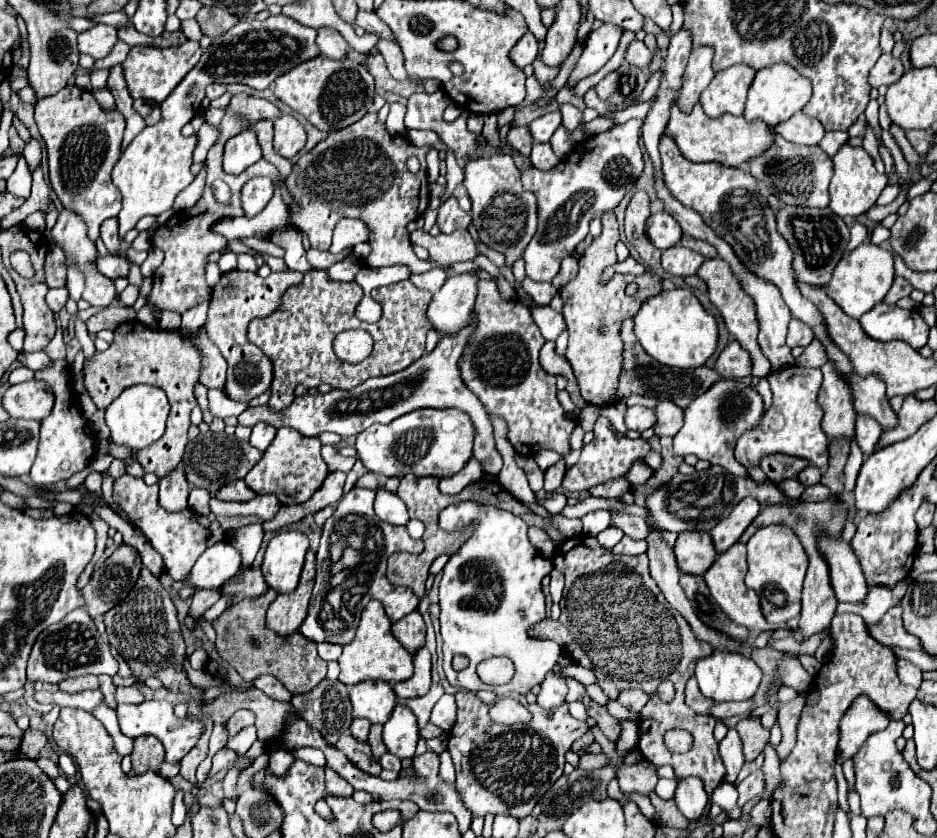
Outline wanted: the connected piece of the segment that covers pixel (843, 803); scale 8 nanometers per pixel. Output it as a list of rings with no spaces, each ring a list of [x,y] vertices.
[[[835,763],[834,774],[838,784],[838,804],[842,810],[846,813],[850,811],[848,799],[847,799],[847,781],[843,774],[842,765]]]

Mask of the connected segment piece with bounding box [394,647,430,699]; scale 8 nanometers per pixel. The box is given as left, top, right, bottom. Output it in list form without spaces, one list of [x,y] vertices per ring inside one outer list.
[[[420,647],[414,653],[414,675],[406,681],[400,681],[394,685],[394,691],[400,699],[410,697],[422,697],[430,689],[430,651],[426,647]]]

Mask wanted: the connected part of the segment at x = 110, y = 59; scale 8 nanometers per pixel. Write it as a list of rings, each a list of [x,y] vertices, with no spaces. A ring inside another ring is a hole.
[[[119,40],[109,55],[107,55],[104,59],[96,60],[94,69],[110,69],[114,65],[122,63],[126,59],[129,50],[130,46]]]

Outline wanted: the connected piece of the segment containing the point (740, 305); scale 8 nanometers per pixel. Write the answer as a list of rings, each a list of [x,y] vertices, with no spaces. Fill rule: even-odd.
[[[706,259],[700,269],[696,271],[698,277],[702,277],[708,285],[708,295],[710,295],[710,301],[718,307],[718,311],[722,313],[724,321],[726,321],[726,327],[728,331],[738,339],[738,343],[750,353],[752,357],[752,363],[754,363],[754,369],[752,369],[752,375],[762,379],[770,373],[770,365],[768,365],[768,359],[760,353],[760,345],[756,341],[758,337],[758,315],[756,315],[756,305],[754,305],[754,299],[742,289],[742,283],[738,281],[738,277],[734,275],[734,271],[730,269],[730,265],[724,261],[724,259]]]

